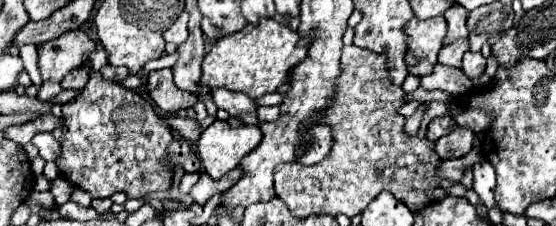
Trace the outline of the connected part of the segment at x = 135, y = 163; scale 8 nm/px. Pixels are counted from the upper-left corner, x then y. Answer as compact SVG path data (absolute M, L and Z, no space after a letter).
M90 55L84 57L84 69L90 71L86 89L62 107L62 155L56 161L60 175L70 183L80 185L84 191L90 191L94 199L106 199L116 191L126 193L130 199L166 193L167 199L192 205L194 200L189 192L192 183L198 181L200 173L185 174L189 188L174 188L174 173L166 157L174 137L164 119L138 93L102 79L100 71L92 69Z

